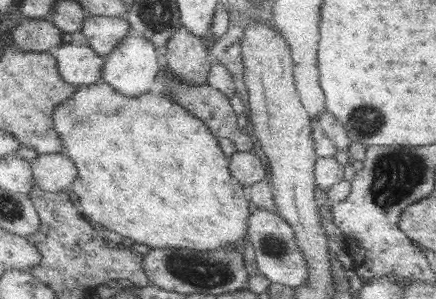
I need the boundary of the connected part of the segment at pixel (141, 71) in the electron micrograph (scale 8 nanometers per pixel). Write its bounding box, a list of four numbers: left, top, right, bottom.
[103,30,163,97]

